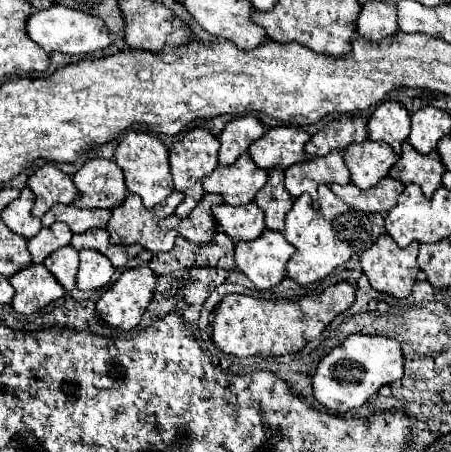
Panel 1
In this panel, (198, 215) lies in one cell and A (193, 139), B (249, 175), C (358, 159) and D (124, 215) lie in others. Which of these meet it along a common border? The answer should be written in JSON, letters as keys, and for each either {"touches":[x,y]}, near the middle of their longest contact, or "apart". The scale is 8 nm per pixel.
{"A":{"touches":[192,209]},"B":{"touches":[217,193]},"C":"apart","D":{"touches":[167,229]}}

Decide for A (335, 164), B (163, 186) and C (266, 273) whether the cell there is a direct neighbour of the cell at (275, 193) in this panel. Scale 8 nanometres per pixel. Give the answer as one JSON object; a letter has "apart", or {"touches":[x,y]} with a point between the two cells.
{"A":{"touches":[285,187]},"B":"apart","C":{"touches":[273,230]}}

